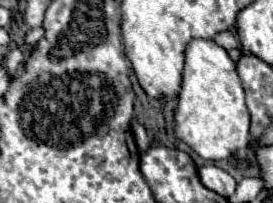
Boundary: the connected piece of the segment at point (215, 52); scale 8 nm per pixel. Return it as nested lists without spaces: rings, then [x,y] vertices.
[[[190,40],[184,56],[184,72],[182,72],[182,88],[178,92],[178,102],[174,108],[174,136],[186,142],[198,156],[204,160],[222,160],[230,158],[238,150],[250,144],[250,112],[244,104],[244,90],[240,78],[236,74],[236,64],[228,56],[228,52],[218,46],[214,40]]]

